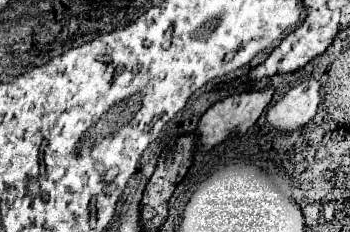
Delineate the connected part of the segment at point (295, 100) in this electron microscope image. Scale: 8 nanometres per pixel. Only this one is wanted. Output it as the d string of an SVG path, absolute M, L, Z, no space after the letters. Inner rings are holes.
M310 78L288 90L266 114L274 128L300 128L316 116L320 104L320 82Z

